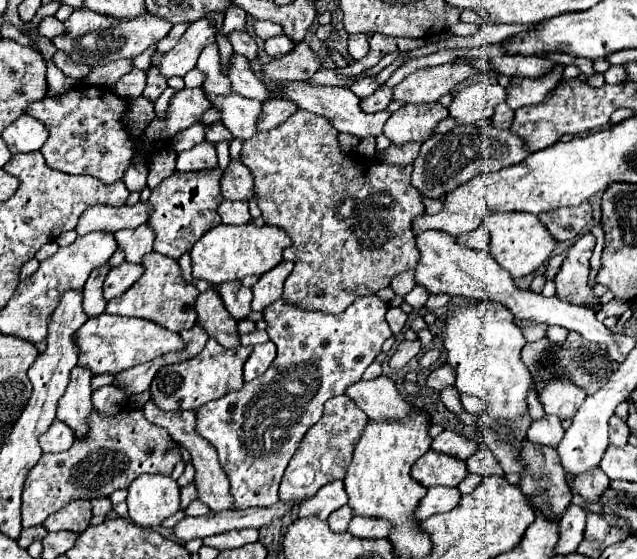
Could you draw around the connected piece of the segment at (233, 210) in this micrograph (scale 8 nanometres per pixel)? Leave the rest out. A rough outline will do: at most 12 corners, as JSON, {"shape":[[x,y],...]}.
{"shape":[[222,201],[218,213],[228,225],[248,223],[248,201]]}

